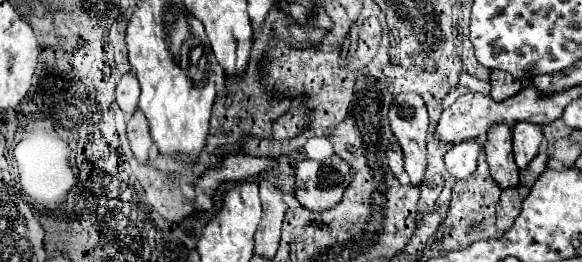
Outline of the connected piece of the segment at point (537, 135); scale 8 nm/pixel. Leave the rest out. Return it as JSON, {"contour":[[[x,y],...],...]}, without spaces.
{"contour":[[[520,122],[520,124],[516,124],[512,134],[514,134],[514,158],[516,158],[516,164],[518,164],[518,168],[526,168],[528,162],[538,154],[540,142],[544,140],[542,126]]]}

